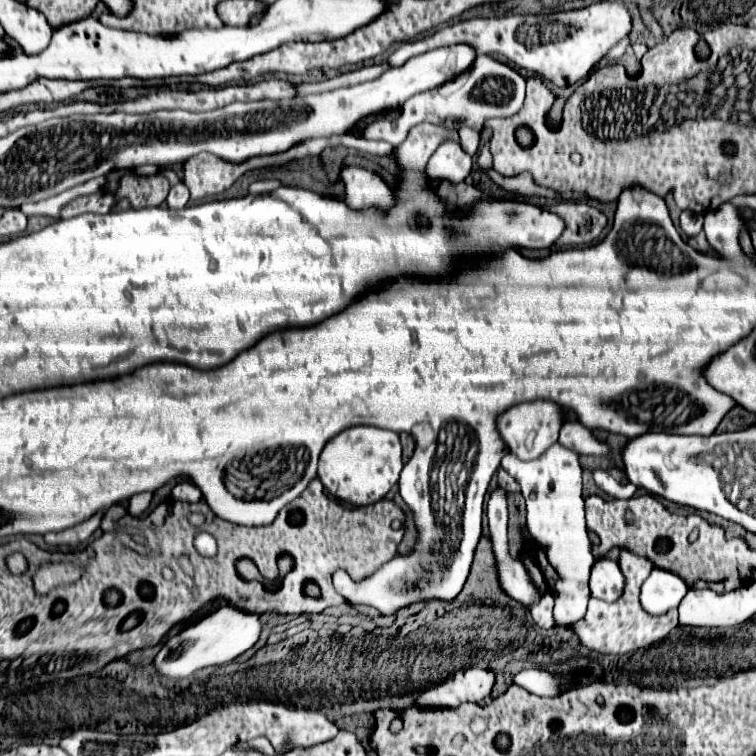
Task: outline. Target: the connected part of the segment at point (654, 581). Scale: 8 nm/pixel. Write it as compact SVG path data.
M654 569L640 589L640 603L650 615L664 615L666 611L678 607L686 595L688 585L674 573L664 569Z

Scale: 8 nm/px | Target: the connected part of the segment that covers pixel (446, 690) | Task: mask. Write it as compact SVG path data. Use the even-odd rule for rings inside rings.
M468 667L446 679L444 683L424 691L416 705L420 707L458 707L460 703L472 701L480 703L490 695L496 683L496 673L492 669Z

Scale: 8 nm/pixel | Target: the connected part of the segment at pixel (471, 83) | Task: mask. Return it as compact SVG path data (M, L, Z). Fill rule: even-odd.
M480 55L474 61L474 65L462 75L454 77L452 81L436 89L418 93L412 99L408 99L402 106L402 113L396 119L382 117L382 119L370 121L362 129L362 137L388 141L390 145L396 147L406 139L408 131L421 121L444 125L448 129L460 129L462 125L470 129L482 129L486 119L516 115L524 103L524 87L526 87L526 81L518 71L514 71L506 63L500 63L488 55Z

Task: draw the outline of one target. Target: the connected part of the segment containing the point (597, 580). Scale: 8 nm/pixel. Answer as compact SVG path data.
M598 559L596 565L592 567L592 577L590 577L592 597L614 601L622 593L622 587L624 579L620 575L618 563L612 559Z

